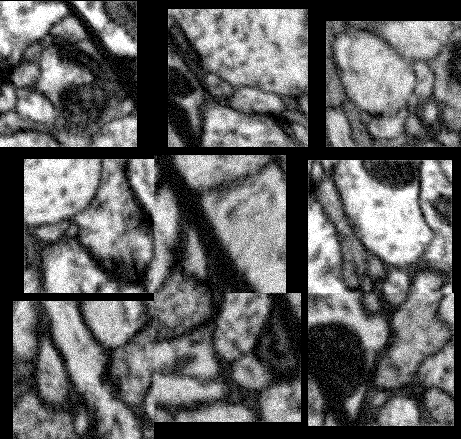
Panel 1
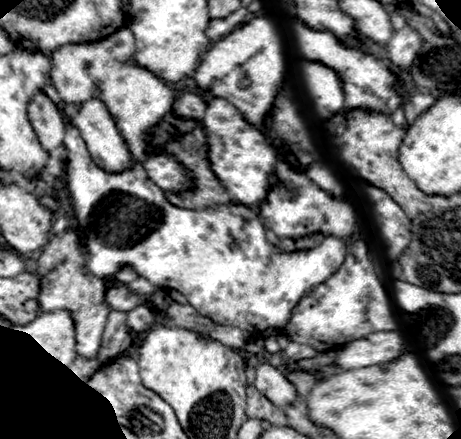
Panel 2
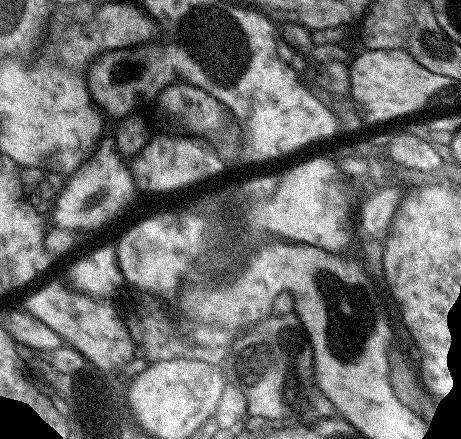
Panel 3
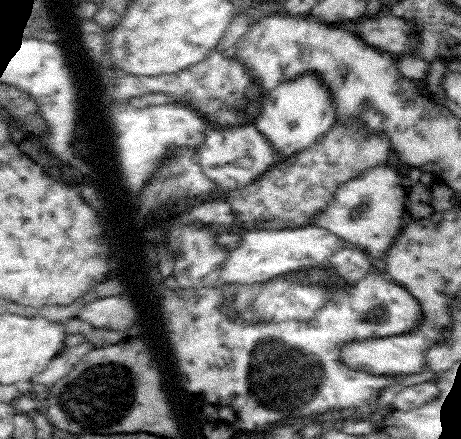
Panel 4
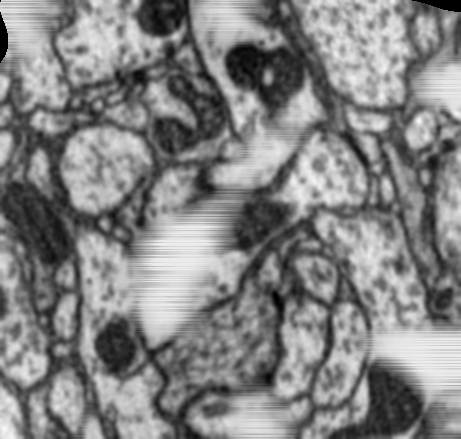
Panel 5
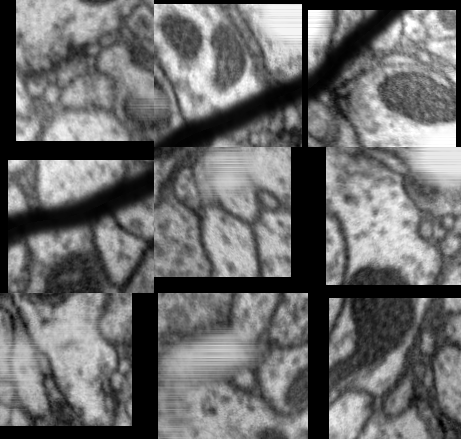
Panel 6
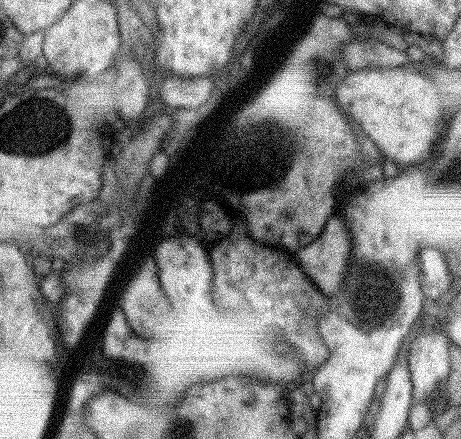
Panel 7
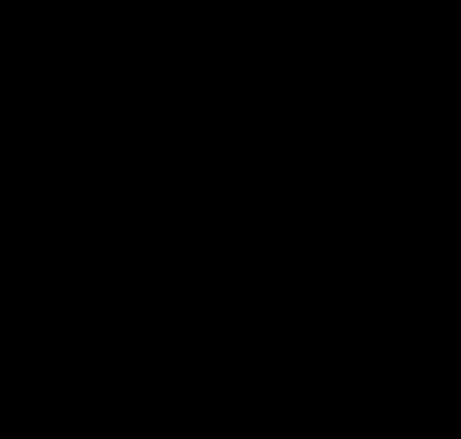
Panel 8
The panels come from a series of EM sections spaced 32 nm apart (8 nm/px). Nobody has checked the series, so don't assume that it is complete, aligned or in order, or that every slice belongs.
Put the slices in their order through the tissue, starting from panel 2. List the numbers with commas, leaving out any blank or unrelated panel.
2, 1, 4, 3, 5, 7, 6

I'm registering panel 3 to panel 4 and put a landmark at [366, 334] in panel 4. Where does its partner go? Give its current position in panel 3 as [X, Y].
[136, 52]

